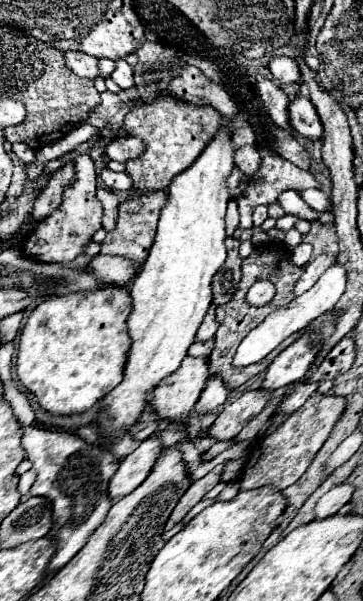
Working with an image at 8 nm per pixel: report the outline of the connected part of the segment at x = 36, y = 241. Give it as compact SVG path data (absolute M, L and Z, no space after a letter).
M77 154L73 186L65 188L61 206L53 214L49 214L45 220L37 222L37 226L25 236L21 252L41 262L69 262L77 254L81 254L85 246L91 242L93 232L101 228L103 208L101 208L101 202L95 198L95 188L97 188L97 182L95 182L93 160L87 154Z

